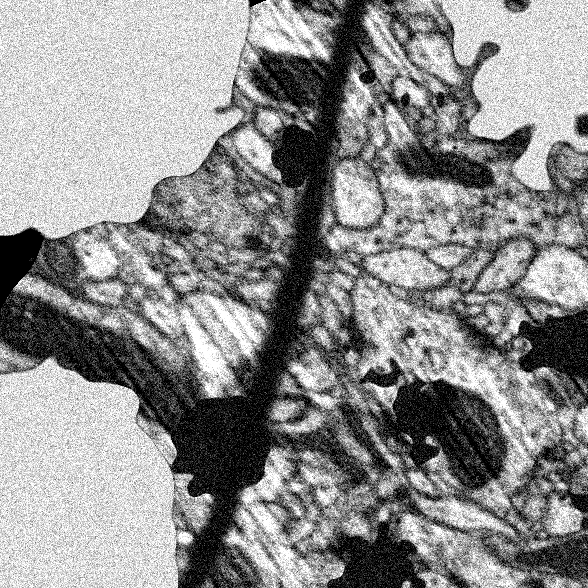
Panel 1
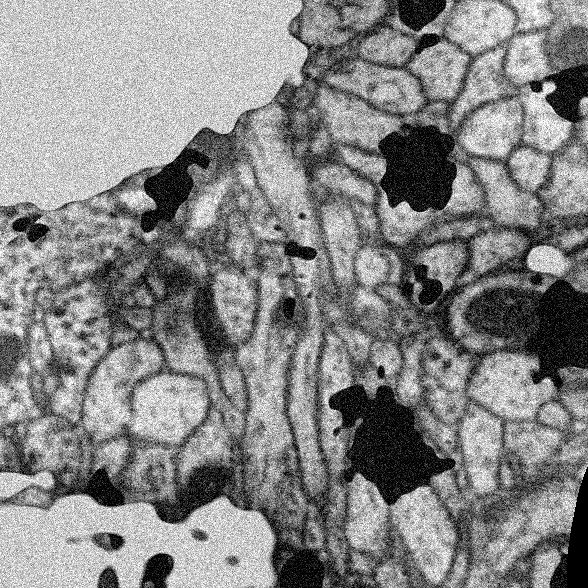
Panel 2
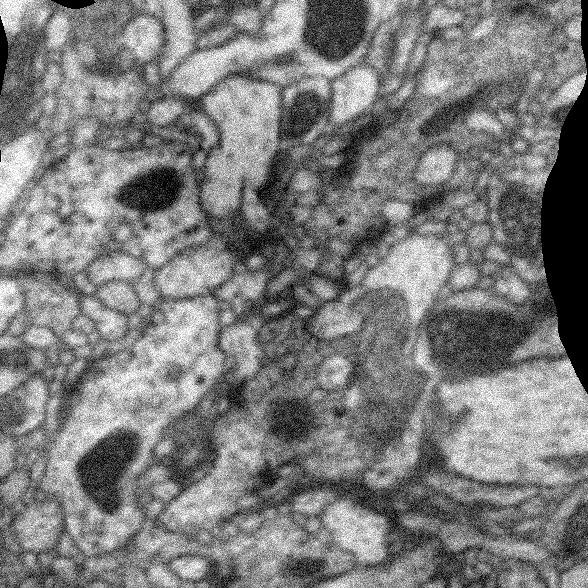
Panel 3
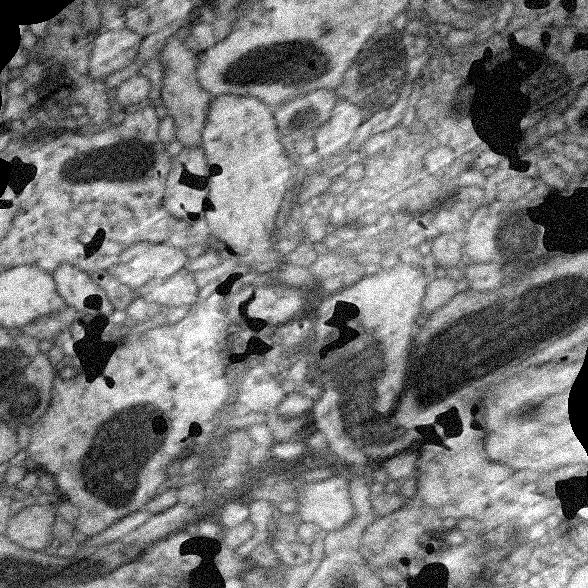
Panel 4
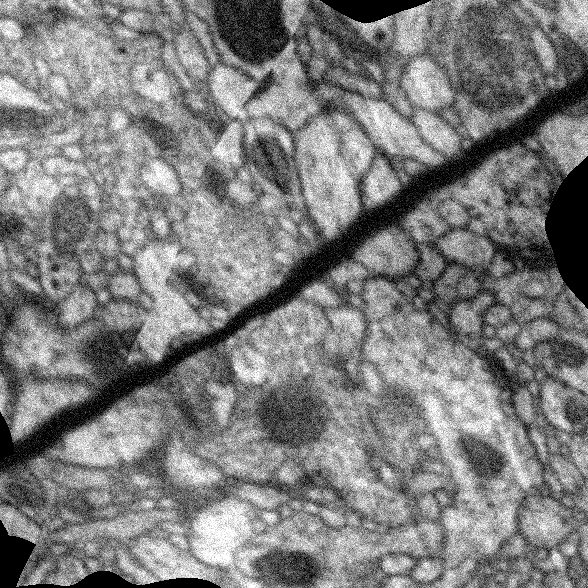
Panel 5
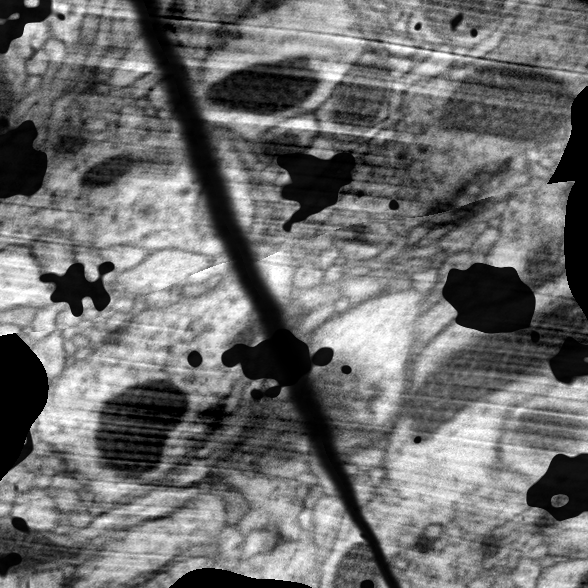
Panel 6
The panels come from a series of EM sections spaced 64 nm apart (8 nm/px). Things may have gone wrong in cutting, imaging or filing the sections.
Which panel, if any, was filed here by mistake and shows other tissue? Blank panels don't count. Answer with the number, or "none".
2

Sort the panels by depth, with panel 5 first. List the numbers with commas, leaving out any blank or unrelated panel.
5, 3, 4, 1, 6

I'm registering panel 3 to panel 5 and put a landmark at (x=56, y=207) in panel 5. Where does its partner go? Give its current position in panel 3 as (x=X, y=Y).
(x=534, y=199)

